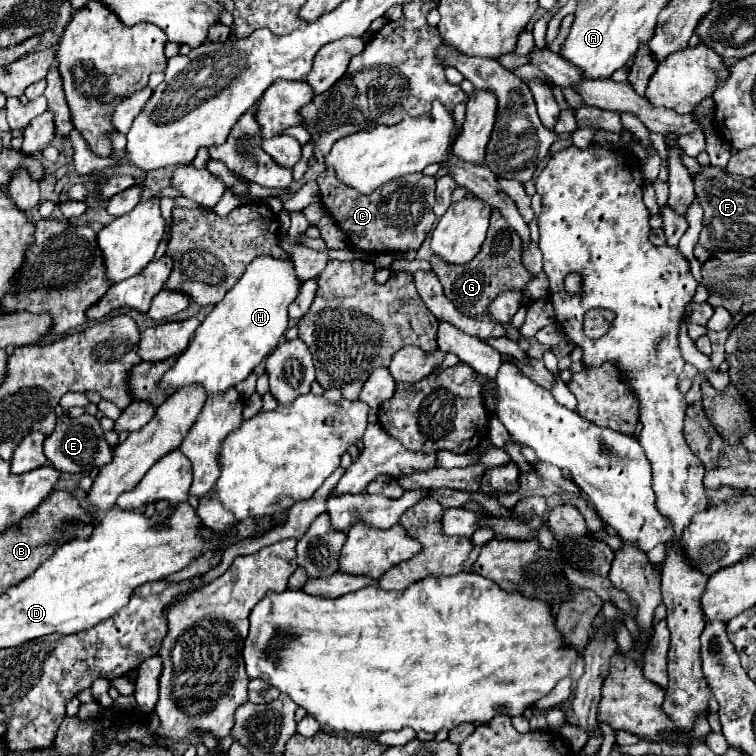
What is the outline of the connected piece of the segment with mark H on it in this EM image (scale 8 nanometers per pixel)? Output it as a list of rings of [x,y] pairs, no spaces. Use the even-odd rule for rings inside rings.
[[[272,255],[256,257],[242,279],[224,295],[212,313],[200,323],[188,349],[176,365],[166,371],[160,387],[188,387],[202,383],[208,395],[224,393],[228,387],[244,381],[254,367],[276,349],[288,327],[288,305],[298,297],[302,281],[296,277],[294,263]]]

